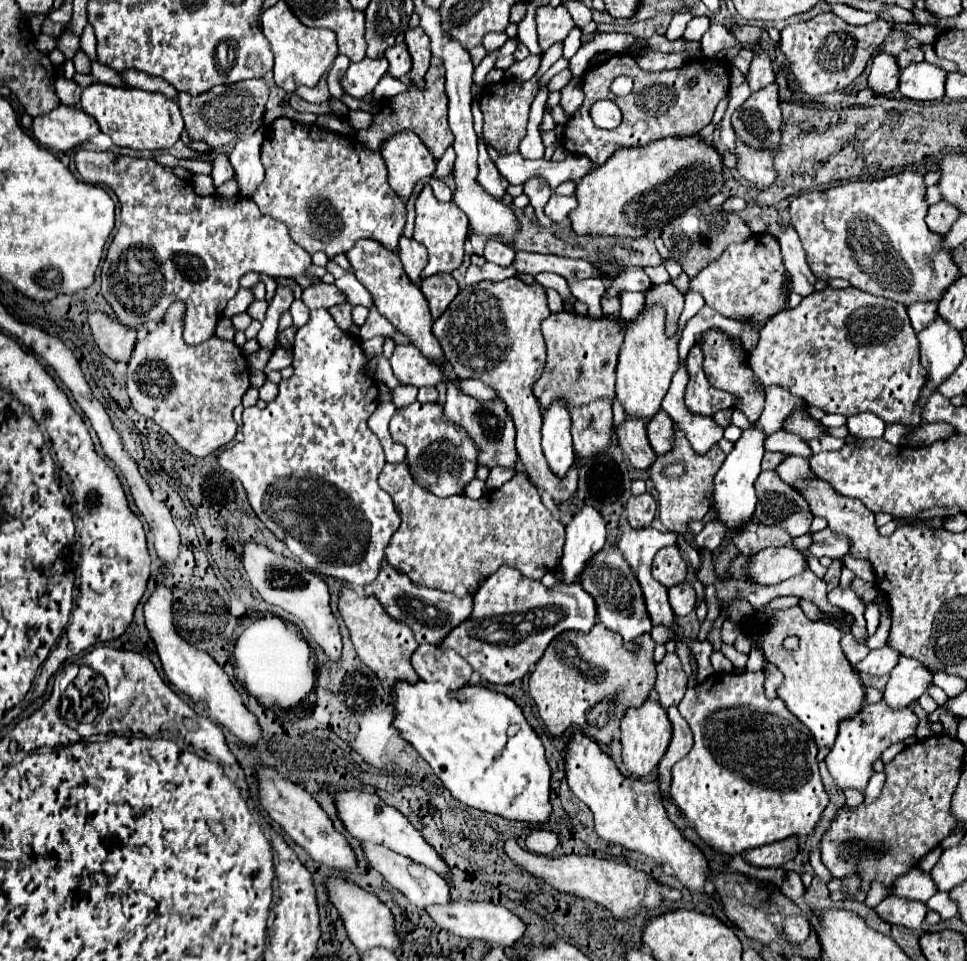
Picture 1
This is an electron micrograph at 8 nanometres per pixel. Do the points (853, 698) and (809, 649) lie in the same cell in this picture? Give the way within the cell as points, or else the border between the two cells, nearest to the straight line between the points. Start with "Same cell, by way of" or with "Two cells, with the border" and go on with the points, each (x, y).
Same cell, by way of (815, 657)

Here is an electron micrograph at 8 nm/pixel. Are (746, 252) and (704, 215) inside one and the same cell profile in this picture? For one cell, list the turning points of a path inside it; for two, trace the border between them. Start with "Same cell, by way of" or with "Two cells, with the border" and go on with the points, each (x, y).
Two cells, with the border (690, 278), (696, 277), (697, 273), (700, 273), (707, 265), (717, 261), (729, 245), (744, 243), (752, 237), (752, 234)

